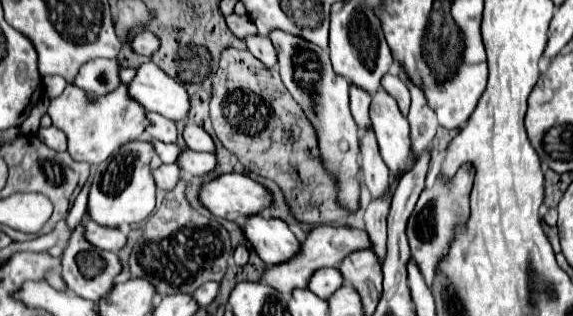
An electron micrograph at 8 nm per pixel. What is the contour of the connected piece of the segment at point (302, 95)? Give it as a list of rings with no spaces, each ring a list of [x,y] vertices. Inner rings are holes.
[[[279,28],[269,32],[269,40],[277,50],[277,64],[285,88],[299,102],[299,106],[319,132],[319,148],[325,168],[339,180],[339,202],[345,208],[351,208],[351,212],[355,212],[359,208],[361,164],[359,164],[359,128],[349,112],[349,82],[333,72],[329,52],[319,48],[317,44],[301,36],[283,32]]]

